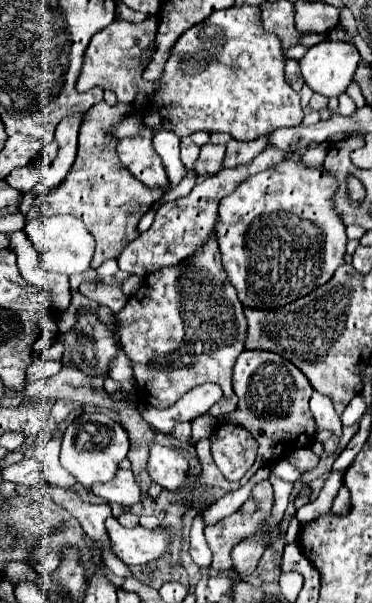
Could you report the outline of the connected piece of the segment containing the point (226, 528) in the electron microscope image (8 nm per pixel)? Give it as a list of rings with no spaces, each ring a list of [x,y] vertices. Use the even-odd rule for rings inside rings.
[[[262,481],[252,489],[252,497],[260,499],[260,507],[254,515],[234,513],[212,527],[204,527],[206,541],[212,549],[212,569],[228,571],[232,567],[230,551],[242,537],[250,537],[256,531],[264,529],[264,519],[270,515],[272,509],[272,485],[270,481]],[[268,483],[268,485],[266,485]]]

